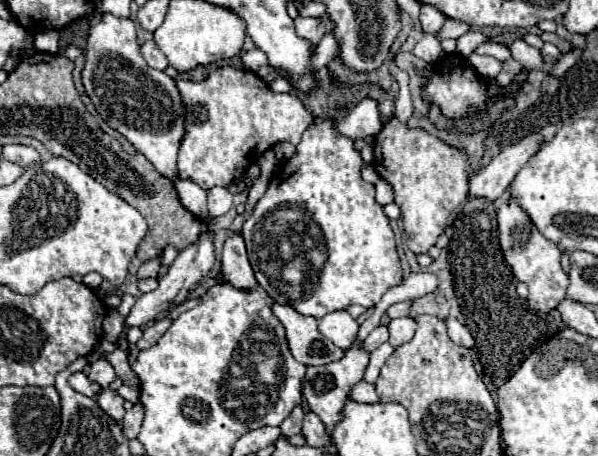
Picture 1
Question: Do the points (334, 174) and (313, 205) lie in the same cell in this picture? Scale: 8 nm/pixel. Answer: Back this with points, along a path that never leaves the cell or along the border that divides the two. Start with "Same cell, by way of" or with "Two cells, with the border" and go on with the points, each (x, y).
Same cell, by way of (317, 193), (317, 200)

